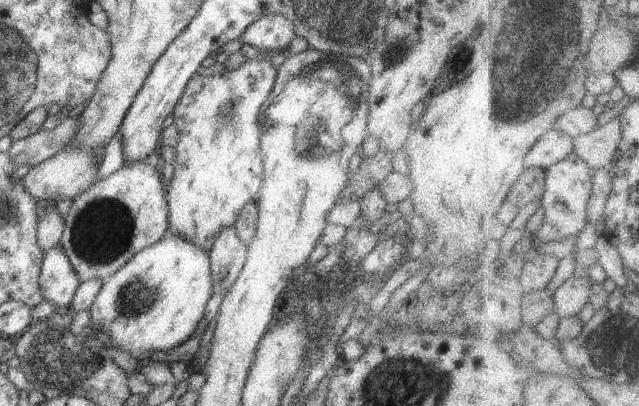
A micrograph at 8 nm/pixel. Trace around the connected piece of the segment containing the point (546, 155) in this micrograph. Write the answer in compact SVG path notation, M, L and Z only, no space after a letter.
M551 130L544 135L544 141L528 155L528 167L550 169L563 159L570 157L576 149L575 137L560 130Z

